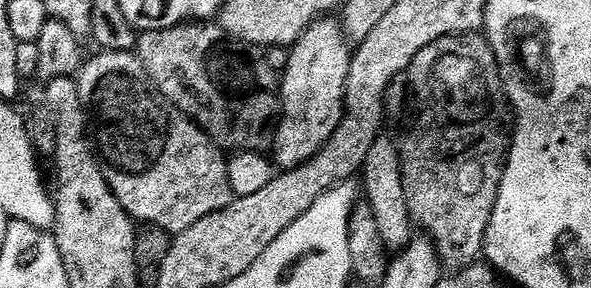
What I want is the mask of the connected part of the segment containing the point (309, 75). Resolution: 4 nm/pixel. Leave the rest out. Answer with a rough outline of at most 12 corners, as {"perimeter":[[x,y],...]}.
{"perimeter":[[333,17],[294,43],[271,158],[298,167],[345,113],[351,43]]}

